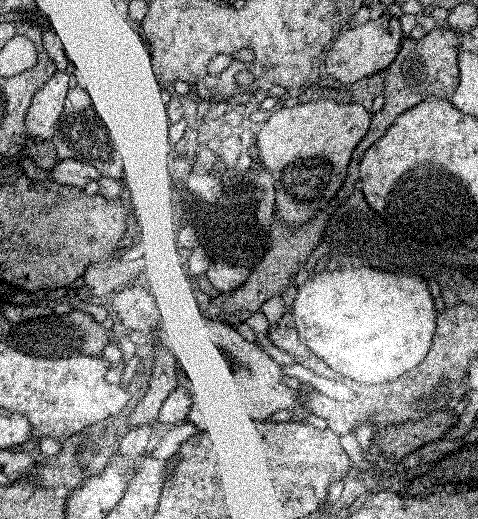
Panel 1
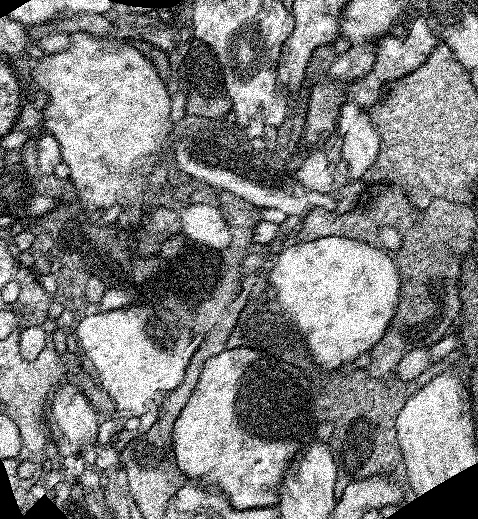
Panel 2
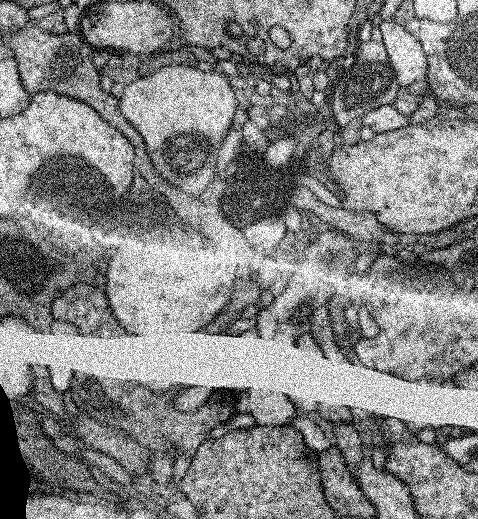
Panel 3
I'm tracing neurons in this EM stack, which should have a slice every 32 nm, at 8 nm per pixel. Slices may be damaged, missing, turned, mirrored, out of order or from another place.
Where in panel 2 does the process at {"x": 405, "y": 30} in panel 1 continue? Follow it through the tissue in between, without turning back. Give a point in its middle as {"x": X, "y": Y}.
{"x": 106, "y": 454}

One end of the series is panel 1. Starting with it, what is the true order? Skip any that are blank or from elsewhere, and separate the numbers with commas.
1, 3, 2

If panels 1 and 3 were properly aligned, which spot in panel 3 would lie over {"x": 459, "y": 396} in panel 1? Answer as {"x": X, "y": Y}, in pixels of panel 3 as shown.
{"x": 77, "y": 401}

